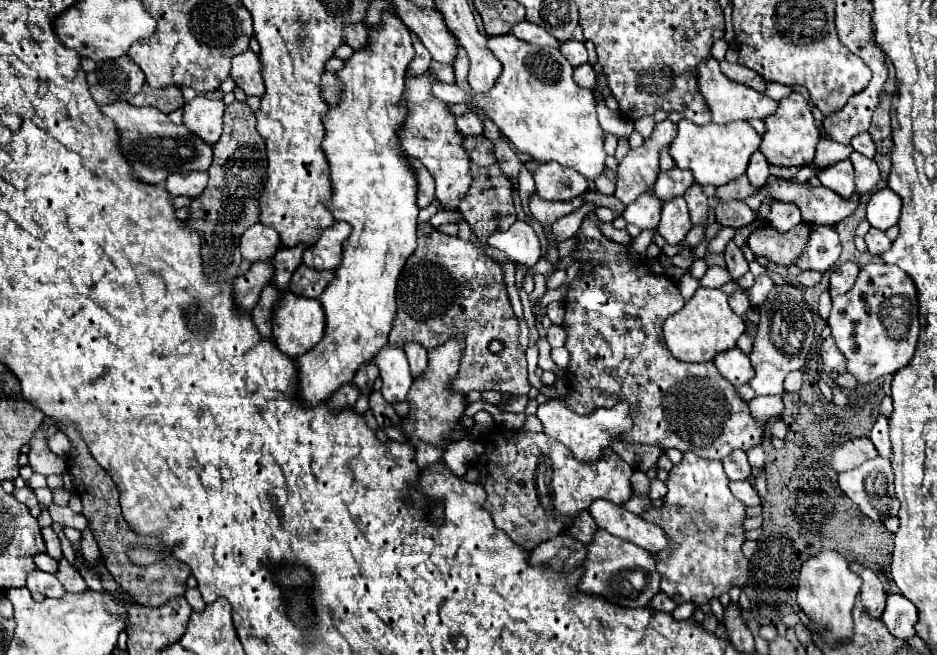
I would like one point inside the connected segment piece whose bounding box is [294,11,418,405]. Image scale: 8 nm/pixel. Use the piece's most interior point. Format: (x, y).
(373, 186)

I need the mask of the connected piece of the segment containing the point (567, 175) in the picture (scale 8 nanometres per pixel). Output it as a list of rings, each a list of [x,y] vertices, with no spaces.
[[[556,161],[542,163],[534,173],[536,193],[548,201],[568,201],[588,191],[588,179],[580,177],[574,169],[564,169]]]

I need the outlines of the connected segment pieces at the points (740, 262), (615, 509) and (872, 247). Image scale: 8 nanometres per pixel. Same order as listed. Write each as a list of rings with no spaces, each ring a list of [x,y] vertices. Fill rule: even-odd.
[[[732,239],[728,241],[728,245],[726,245],[726,249],[724,249],[724,257],[726,257],[726,267],[728,267],[728,271],[730,271],[736,279],[742,277],[742,275],[748,271],[748,261],[744,259],[740,247],[738,247]]]
[[[606,499],[594,501],[588,513],[592,515],[592,519],[600,529],[606,529],[610,535],[630,541],[646,551],[656,553],[668,547],[668,539],[658,525],[648,523],[640,515],[634,515],[624,507],[614,505]]]
[[[870,229],[868,233],[866,233],[866,245],[868,245],[868,251],[872,253],[872,255],[882,255],[884,251],[888,251],[890,249],[890,239],[880,231],[880,229]]]

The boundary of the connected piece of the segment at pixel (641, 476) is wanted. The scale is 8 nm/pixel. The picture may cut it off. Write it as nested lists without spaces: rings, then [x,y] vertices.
[[[634,471],[630,483],[632,483],[632,491],[634,491],[636,495],[648,495],[648,491],[650,491],[650,481],[648,481],[646,473]]]

